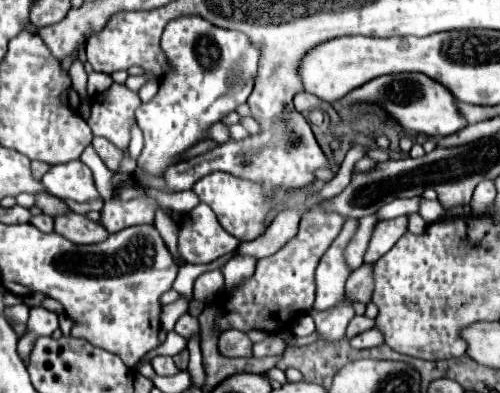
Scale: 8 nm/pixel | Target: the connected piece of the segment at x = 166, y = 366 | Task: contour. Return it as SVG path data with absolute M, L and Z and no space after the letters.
M156 356L156 358L152 358L152 368L154 368L156 374L160 374L160 376L174 376L174 374L180 372L180 370L176 368L176 364L172 362L170 356Z

